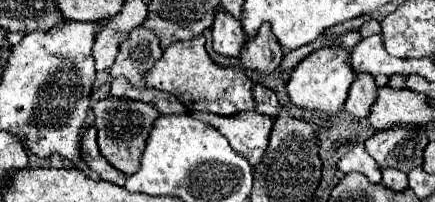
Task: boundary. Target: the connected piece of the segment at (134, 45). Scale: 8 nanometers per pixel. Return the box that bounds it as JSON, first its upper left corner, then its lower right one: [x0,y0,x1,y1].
[110,27,162,87]

